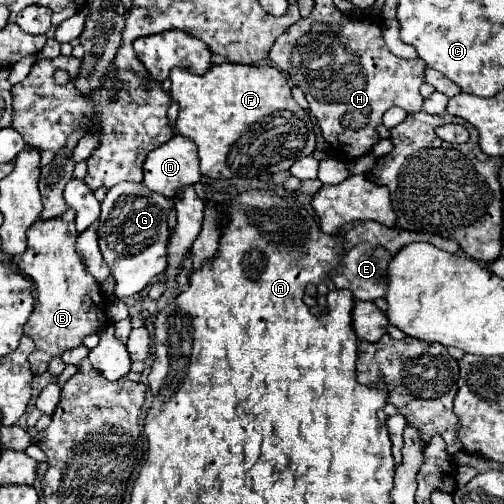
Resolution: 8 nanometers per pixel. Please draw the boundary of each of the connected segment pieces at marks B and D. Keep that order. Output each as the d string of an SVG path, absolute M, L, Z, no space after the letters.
M68 209L62 217L48 221L38 219L28 229L26 253L14 259L18 269L32 279L36 289L34 311L24 325L24 333L36 343L36 349L28 355L34 375L46 373L52 357L82 345L88 335L100 333L100 329L108 325L108 297L100 291L100 285L94 281L94 277L86 273L80 257L76 255L76 239L78 233L74 227L74 211Z
M174 135L170 141L150 151L144 161L144 185L164 197L172 199L178 189L198 181L200 169L196 145L182 135Z

